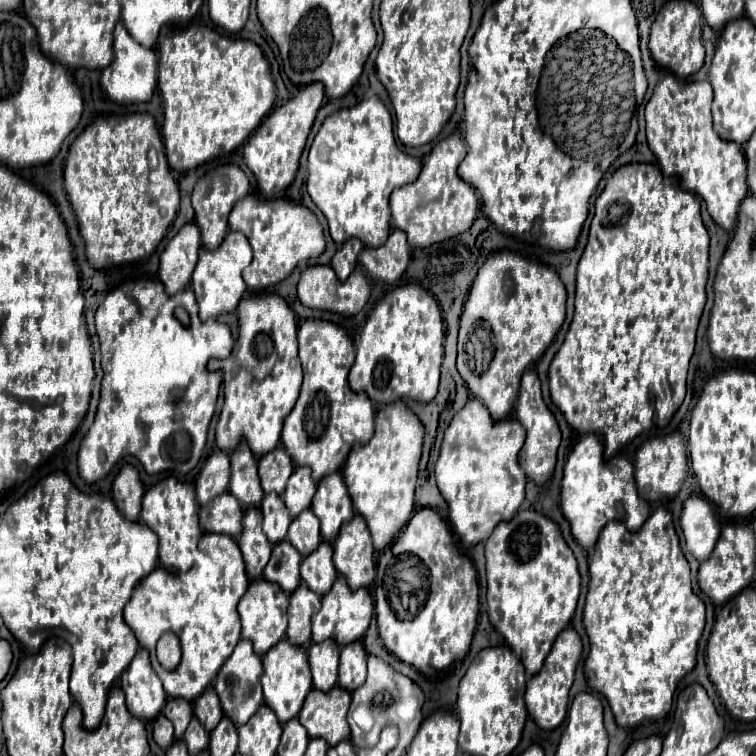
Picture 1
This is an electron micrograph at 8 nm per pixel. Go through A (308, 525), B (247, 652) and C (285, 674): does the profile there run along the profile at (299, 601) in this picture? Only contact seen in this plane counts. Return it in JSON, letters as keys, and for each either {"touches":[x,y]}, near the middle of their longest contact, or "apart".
{"A":"apart","B":"apart","C":{"touches":[294,644]}}

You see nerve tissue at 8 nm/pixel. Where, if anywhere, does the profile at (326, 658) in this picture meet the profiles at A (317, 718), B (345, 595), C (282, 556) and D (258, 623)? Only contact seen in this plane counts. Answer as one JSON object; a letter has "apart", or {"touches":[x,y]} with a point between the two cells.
{"A":{"touches":[324,690]},"B":{"touches":[326,639]},"C":"apart","D":"apart"}

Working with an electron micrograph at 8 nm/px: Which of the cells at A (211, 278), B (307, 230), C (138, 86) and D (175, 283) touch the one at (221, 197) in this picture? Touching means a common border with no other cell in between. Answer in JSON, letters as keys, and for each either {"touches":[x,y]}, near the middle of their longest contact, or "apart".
{"A":{"touches":[218,245]},"B":{"touches":[232,209]},"C":"apart","D":{"touches":[199,232]}}

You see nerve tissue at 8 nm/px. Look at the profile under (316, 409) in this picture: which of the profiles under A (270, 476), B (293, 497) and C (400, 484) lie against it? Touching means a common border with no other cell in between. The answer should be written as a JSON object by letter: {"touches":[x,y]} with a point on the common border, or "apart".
{"A":{"touches":[288,454]},"B":{"touches":[310,471]},"C":{"touches":[359,442]}}

